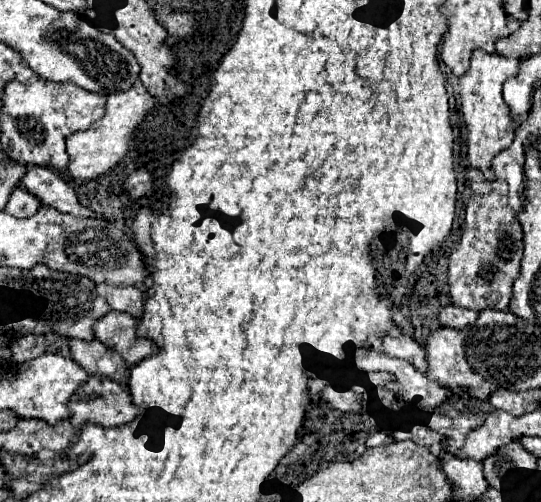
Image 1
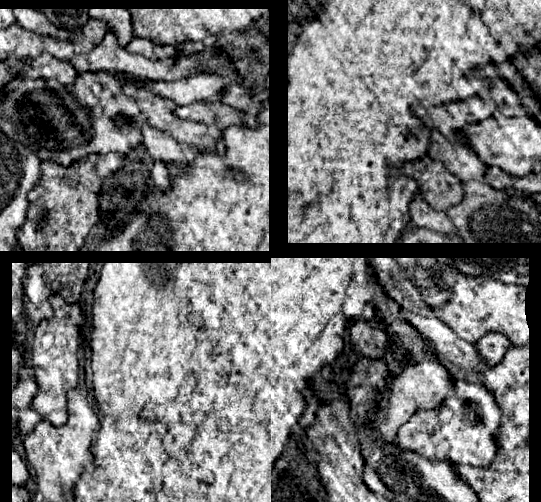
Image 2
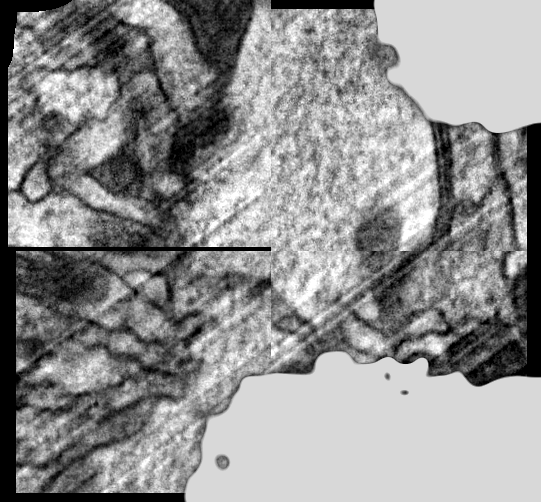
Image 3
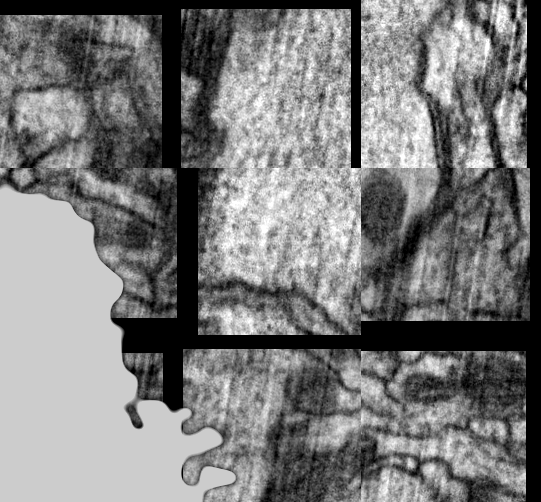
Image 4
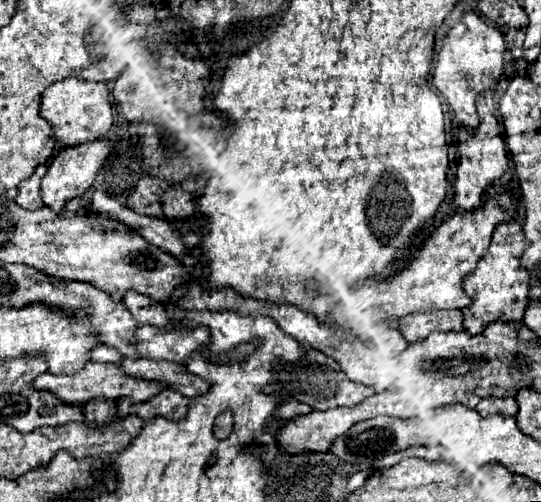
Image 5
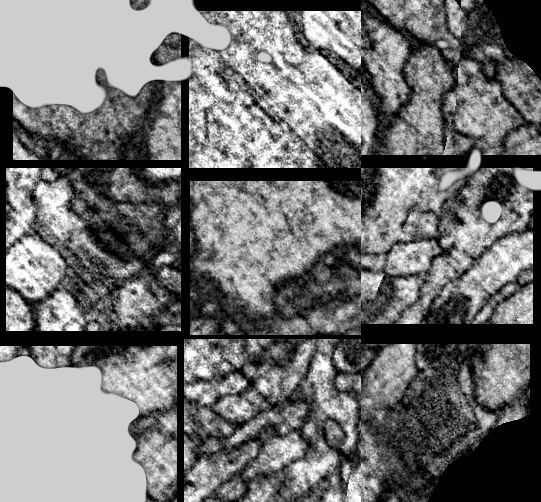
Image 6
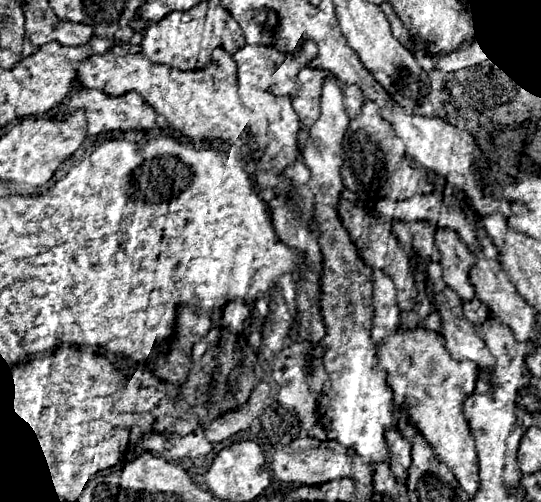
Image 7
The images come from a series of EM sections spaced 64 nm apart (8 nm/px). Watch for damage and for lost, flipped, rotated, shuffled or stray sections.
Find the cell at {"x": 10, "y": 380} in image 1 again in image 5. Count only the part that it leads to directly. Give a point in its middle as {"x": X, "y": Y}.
{"x": 97, "y": 380}

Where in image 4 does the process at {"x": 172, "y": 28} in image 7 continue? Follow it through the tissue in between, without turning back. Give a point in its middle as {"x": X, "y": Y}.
{"x": 482, "y": 281}

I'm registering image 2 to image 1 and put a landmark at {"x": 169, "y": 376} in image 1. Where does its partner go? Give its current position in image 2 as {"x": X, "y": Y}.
{"x": 398, "y": 141}

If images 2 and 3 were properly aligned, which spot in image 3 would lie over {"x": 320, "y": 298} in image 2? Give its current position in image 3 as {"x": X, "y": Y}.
{"x": 213, "y": 214}

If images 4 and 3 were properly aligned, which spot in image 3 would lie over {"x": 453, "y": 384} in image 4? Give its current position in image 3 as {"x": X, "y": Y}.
{"x": 454, "y": 363}

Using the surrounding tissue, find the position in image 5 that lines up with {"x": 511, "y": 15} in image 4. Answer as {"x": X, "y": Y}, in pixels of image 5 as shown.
{"x": 521, "y": 9}

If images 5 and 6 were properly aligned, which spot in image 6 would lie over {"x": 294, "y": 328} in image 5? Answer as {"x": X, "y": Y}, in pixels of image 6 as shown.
{"x": 335, "y": 323}

